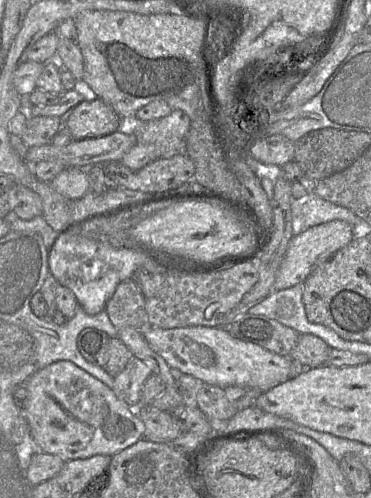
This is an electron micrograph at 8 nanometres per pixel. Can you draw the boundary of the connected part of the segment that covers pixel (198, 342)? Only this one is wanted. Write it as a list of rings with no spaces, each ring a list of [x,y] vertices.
[[[146,325],[141,332],[151,349],[163,357],[176,373],[191,375],[210,385],[219,387],[248,386],[266,392],[289,380],[289,356],[281,356],[257,344],[239,340],[233,337],[226,328],[190,326],[162,329]]]

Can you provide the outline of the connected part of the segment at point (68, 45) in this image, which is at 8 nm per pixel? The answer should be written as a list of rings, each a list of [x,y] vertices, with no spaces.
[[[74,19],[65,20],[53,32],[59,38],[57,61],[61,64],[62,69],[68,69],[78,81],[82,81],[85,68],[84,58],[77,43]]]

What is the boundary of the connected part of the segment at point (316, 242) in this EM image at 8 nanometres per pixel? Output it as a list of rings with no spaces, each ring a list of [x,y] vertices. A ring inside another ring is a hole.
[[[333,220],[306,229],[290,240],[276,273],[272,292],[303,283],[312,271],[354,238],[354,228],[341,220]]]

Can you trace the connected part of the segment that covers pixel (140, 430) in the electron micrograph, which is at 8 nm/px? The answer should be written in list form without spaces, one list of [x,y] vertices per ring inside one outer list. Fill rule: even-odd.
[[[71,361],[52,363],[33,373],[20,385],[24,385],[28,393],[22,409],[34,441],[42,452],[56,455],[65,462],[94,455],[112,457],[144,438],[145,425],[136,409],[119,400],[111,388]]]

